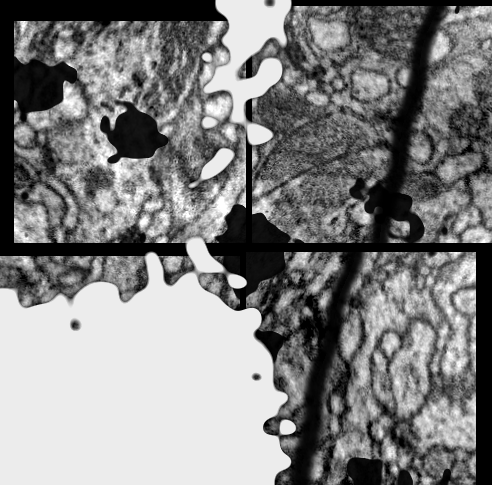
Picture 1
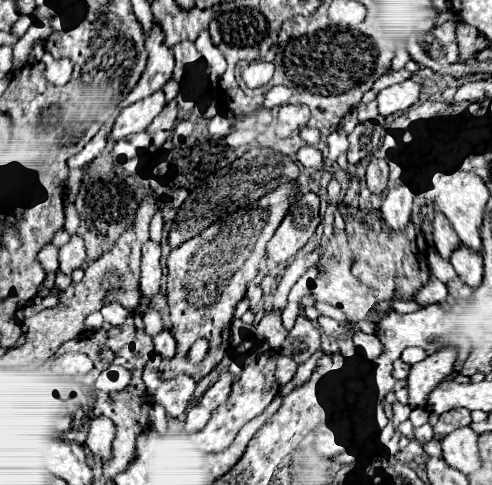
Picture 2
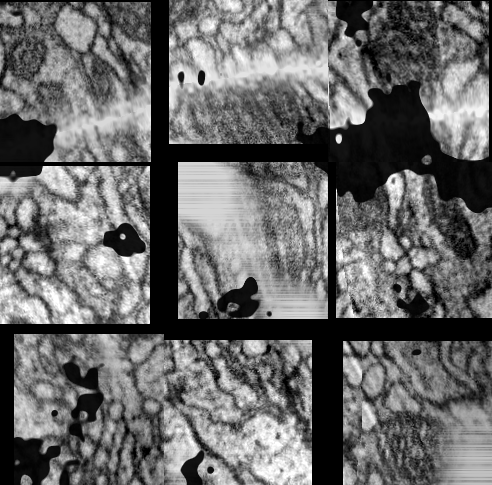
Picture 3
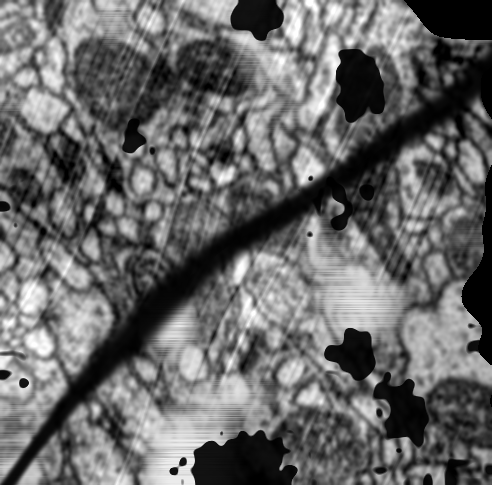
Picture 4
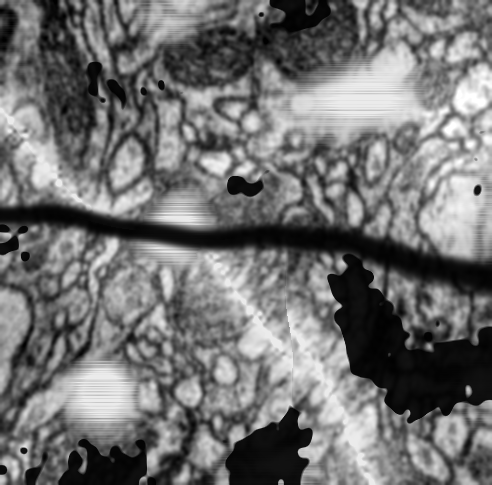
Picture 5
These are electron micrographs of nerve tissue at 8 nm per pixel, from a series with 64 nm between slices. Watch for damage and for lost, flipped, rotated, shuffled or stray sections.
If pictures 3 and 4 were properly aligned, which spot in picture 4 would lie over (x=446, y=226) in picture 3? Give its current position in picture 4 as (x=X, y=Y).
(x=378, y=243)

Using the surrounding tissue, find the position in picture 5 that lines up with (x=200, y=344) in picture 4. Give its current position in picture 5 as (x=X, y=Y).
(x=211, y=350)

